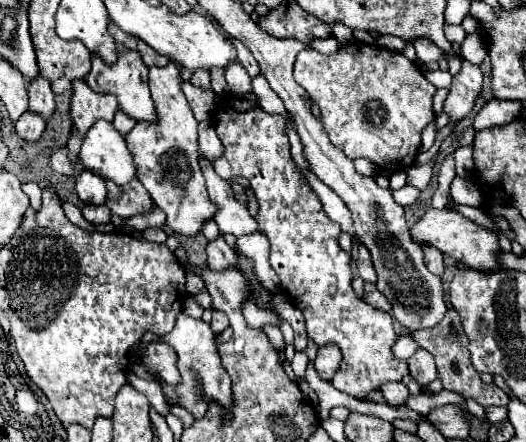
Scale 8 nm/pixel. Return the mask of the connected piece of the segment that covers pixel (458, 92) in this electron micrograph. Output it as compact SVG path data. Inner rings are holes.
M465 61L461 65L461 71L453 77L453 83L451 83L451 91L443 103L443 113L449 115L449 125L445 125L439 133L437 133L437 139L435 139L435 145L433 145L428 151L419 153L417 155L417 164L422 165L431 161L439 151L439 145L453 133L457 121L465 119L473 105L475 105L475 99L479 97L481 93L481 85L483 85L483 75L481 75L481 69L469 61Z

